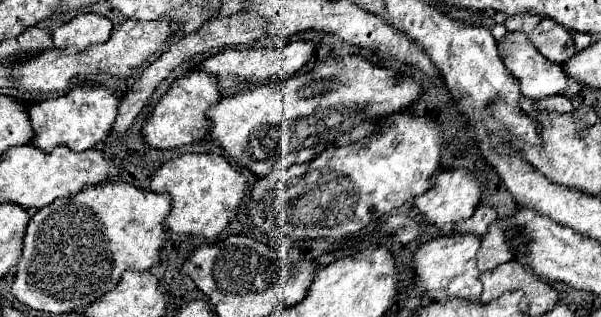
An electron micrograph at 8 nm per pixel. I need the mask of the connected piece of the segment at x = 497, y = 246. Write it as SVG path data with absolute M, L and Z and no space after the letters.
M493 222L489 226L489 232L481 240L481 248L477 250L477 268L481 272L487 272L487 270L497 268L499 264L509 262L511 258L513 258L513 254L511 254L511 248L503 236L501 224Z

